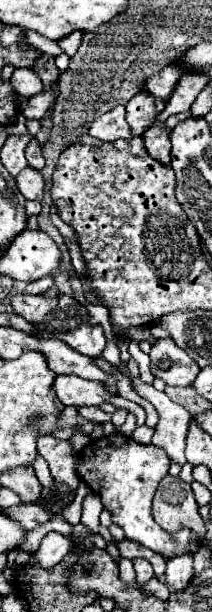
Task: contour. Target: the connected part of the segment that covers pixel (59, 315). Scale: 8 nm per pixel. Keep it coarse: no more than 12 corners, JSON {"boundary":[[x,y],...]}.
{"boundary":[[71,295],[35,327],[87,357],[107,345],[103,327]]}

